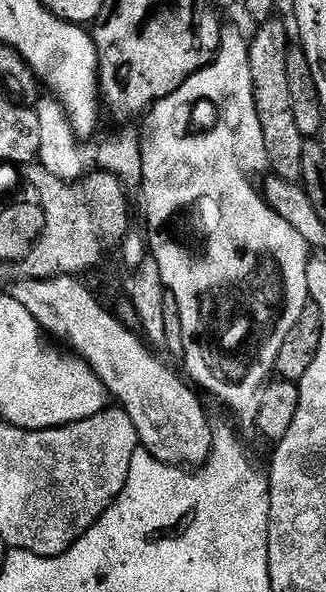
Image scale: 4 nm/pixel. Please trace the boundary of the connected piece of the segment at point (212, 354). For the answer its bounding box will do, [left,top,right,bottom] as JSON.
[140,25,310,413]

